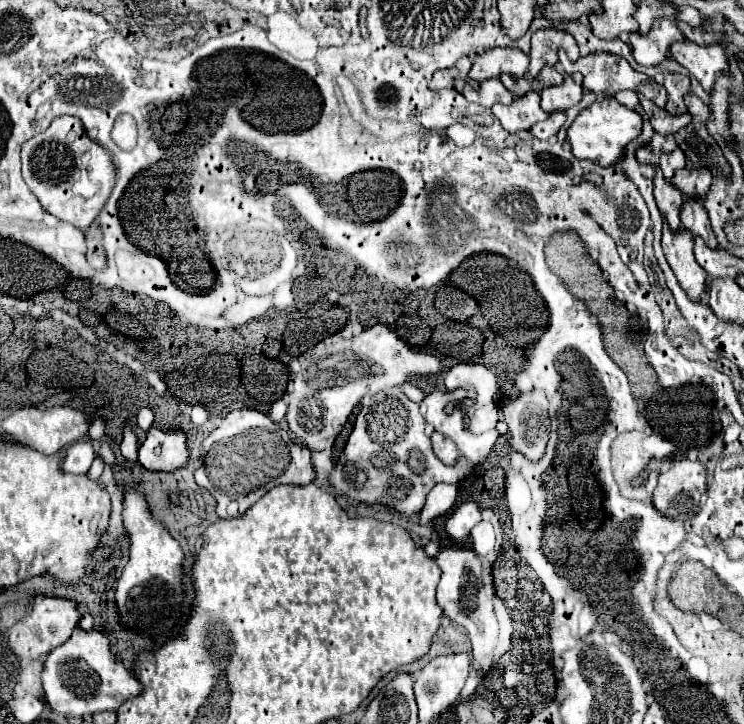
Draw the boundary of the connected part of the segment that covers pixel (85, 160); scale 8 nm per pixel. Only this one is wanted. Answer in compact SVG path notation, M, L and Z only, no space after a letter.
M70 115L54 119L46 131L22 145L22 175L26 177L26 183L80 183L80 187L70 185L68 191L52 185L52 195L44 197L44 207L60 207L60 221L68 221L82 231L86 231L104 209L116 185L112 157L102 145L88 139L82 123Z

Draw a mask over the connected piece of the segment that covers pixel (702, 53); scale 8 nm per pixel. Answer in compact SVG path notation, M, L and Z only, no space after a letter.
M676 41L670 45L670 55L684 65L710 93L710 85L716 81L716 73L728 71L728 61L724 49L716 43L712 45L696 45L692 41Z

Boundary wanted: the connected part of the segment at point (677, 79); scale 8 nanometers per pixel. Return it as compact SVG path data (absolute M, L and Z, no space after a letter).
M664 73L664 87L668 91L666 109L670 113L672 111L682 111L684 95L690 91L690 79L682 73Z

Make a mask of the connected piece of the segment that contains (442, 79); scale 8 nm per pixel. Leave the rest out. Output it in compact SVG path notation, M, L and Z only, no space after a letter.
M442 69L434 73L434 87L436 89L444 89L444 87L454 87L454 81L448 73L444 73L448 69Z

